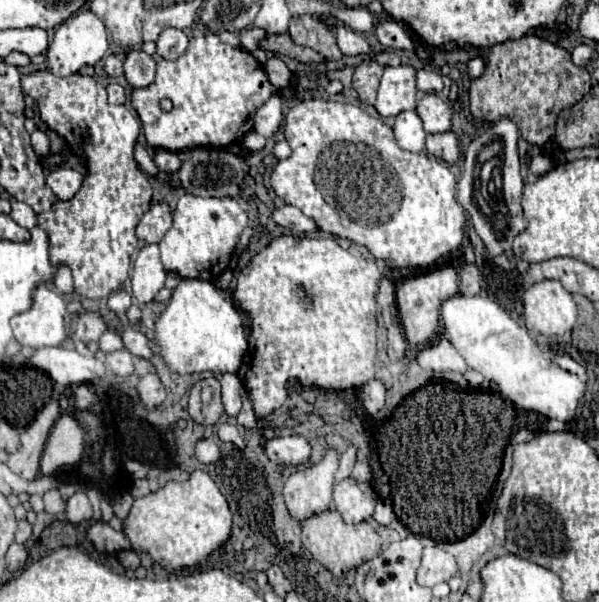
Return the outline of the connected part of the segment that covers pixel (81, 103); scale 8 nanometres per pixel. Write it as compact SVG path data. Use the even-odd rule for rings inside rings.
M34 72L34 74L28 74L28 76L22 76L22 90L24 90L26 94L30 94L30 96L38 102L42 120L44 120L54 132L58 132L60 136L64 136L66 142L72 146L72 150L74 150L76 154L80 154L80 156L86 158L86 166L88 166L88 176L84 178L82 188L76 192L76 196L74 196L72 200L58 202L58 204L52 206L50 212L40 212L40 214L38 214L38 226L40 226L42 230L46 230L48 236L50 236L50 258L52 258L54 262L64 262L64 264L68 264L68 268L72 270L72 276L74 276L74 288L76 288L76 294L78 294L78 296L82 296L82 298L96 298L96 300L106 298L106 296L110 296L112 292L120 290L120 288L124 286L126 278L128 278L130 256L132 256L132 252L134 252L136 246L138 246L138 238L134 236L134 228L136 228L138 220L142 218L142 214L148 212L150 200L152 200L152 188L150 188L148 180L144 178L144 174L138 170L138 164L136 164L136 160L134 160L134 142L138 140L138 134L140 134L138 116L136 116L136 112L134 112L128 104L118 104L118 106L116 106L116 104L110 104L110 102L106 100L106 90L104 90L104 86L100 86L92 76L72 74L72 76L66 76L66 78L60 78L60 76L54 76L52 72Z

